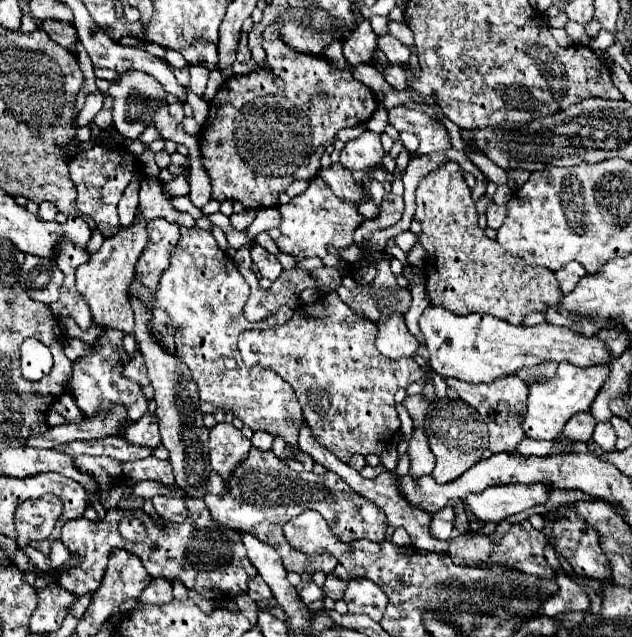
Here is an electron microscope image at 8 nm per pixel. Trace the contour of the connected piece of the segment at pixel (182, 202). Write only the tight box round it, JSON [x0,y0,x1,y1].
[171,195,205,219]

